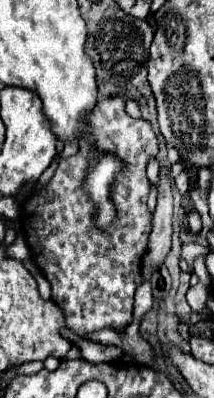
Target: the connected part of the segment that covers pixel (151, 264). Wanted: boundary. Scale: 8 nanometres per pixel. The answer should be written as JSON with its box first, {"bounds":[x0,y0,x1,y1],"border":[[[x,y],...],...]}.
{"bounds":[143,165,173,279],"border":[[[167,165],[159,169],[157,185],[157,209],[153,211],[153,231],[149,235],[149,249],[143,259],[143,279],[149,279],[151,273],[161,265],[171,249],[171,213],[173,213],[173,183],[169,179]]]}

